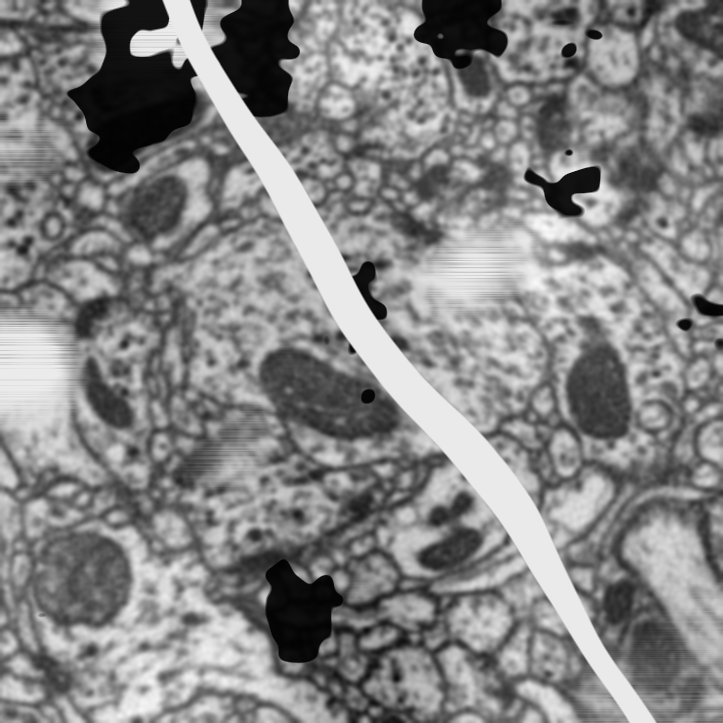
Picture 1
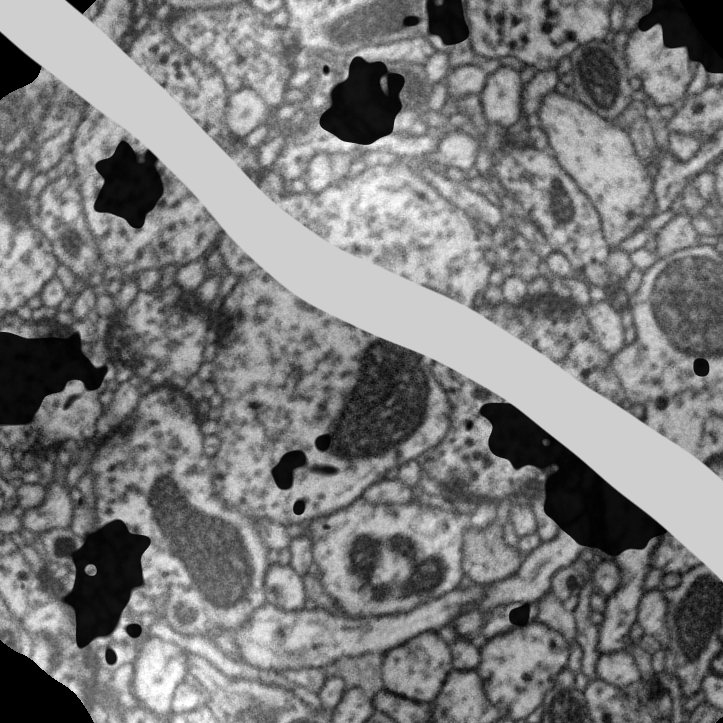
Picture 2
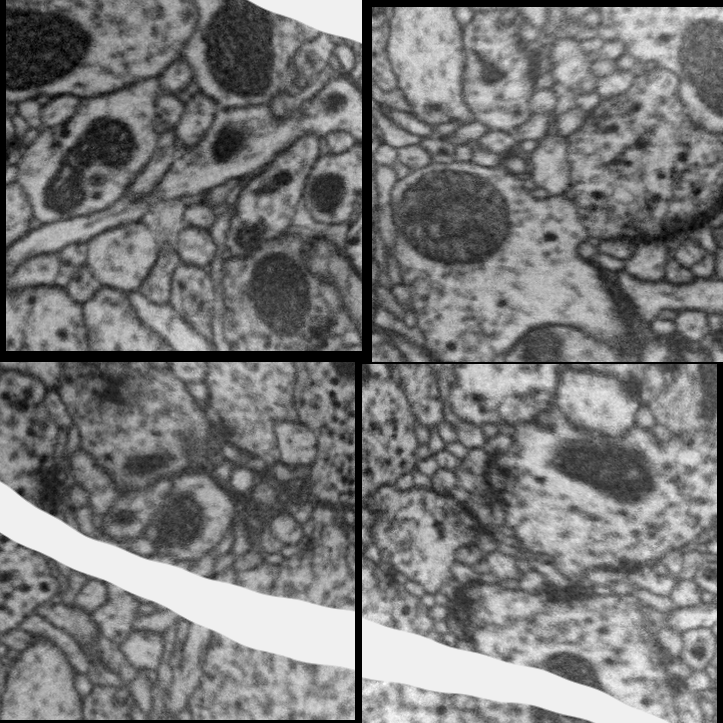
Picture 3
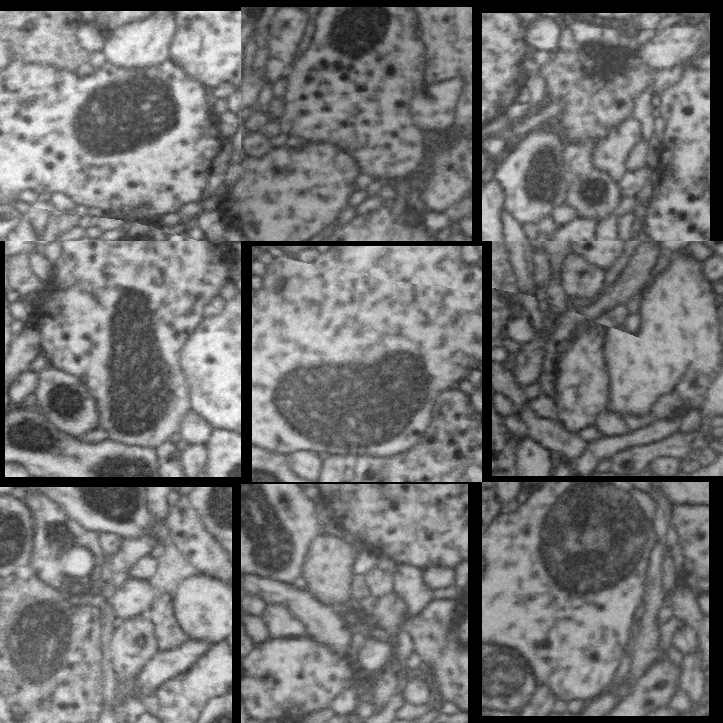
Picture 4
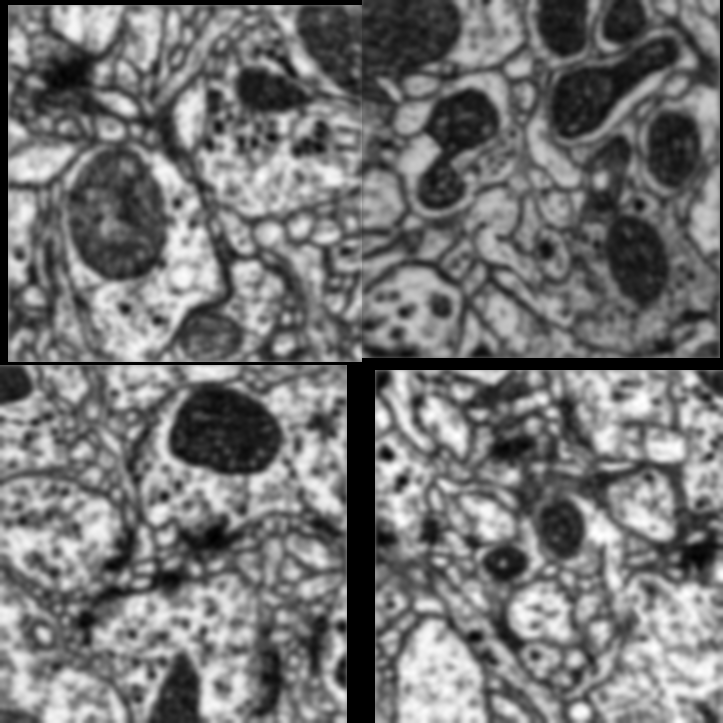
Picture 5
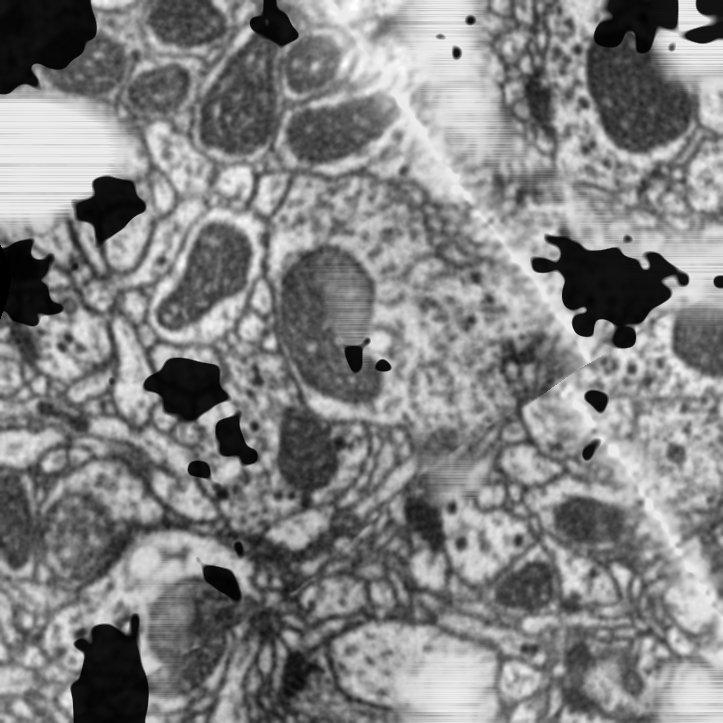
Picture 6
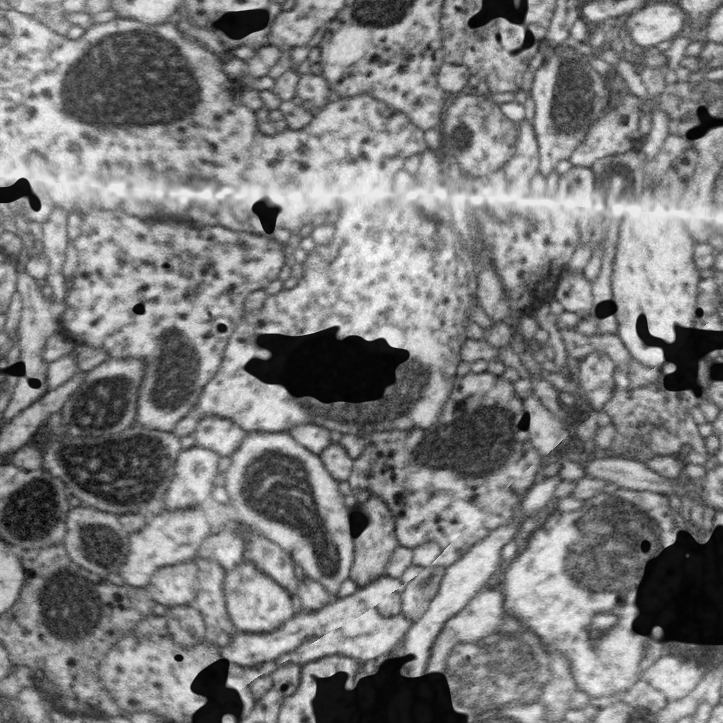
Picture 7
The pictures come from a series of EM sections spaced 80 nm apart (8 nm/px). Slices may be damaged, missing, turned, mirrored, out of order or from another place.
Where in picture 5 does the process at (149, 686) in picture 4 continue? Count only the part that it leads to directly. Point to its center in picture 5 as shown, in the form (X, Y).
(524, 266)

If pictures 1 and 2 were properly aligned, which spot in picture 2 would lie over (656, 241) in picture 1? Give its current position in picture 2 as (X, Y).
(56, 474)

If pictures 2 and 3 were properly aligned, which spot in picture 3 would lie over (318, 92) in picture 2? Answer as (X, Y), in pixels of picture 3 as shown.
(240, 481)

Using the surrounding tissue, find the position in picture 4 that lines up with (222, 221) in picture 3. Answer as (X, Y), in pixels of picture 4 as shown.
(108, 578)

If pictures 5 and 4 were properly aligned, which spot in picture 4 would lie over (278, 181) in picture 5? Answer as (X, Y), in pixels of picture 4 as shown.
(421, 527)

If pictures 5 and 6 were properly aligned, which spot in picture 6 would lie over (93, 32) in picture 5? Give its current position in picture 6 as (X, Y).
(337, 653)

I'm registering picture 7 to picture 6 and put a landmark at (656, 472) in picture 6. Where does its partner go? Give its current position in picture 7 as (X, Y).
(512, 41)

